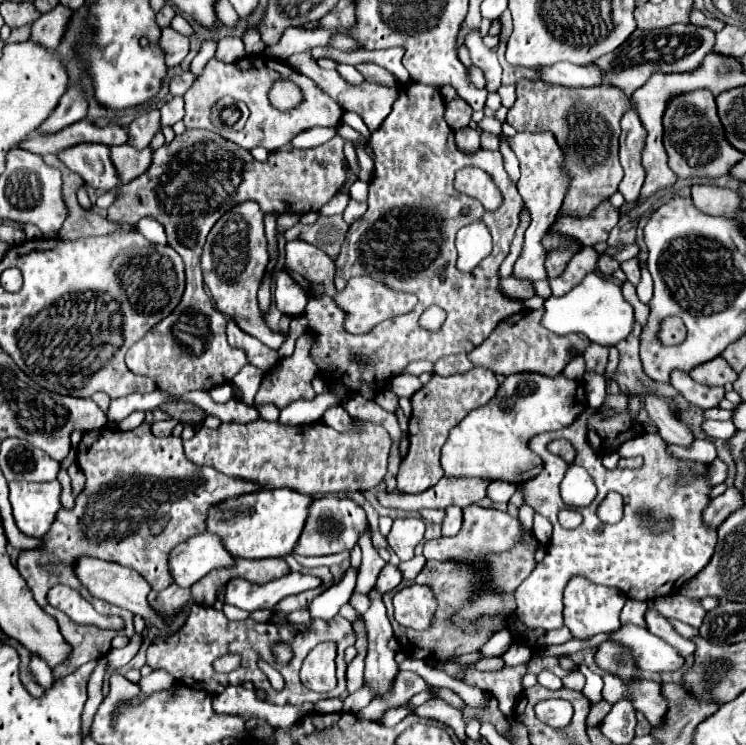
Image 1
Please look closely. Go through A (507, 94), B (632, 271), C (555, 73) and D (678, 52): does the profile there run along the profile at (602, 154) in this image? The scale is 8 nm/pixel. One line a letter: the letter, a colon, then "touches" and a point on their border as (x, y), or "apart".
A: touches (516, 96)
B: apart
C: touches (570, 86)
D: touches (619, 87)

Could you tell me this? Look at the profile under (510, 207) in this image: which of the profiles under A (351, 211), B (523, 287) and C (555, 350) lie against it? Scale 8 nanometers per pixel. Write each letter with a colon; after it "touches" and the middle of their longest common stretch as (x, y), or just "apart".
A: touches (363, 213)
B: touches (506, 293)
C: touches (494, 328)

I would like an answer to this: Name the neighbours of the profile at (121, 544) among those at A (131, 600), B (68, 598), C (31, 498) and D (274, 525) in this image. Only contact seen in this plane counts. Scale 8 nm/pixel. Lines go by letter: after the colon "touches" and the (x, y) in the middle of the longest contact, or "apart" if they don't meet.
A: touches (110, 561)
B: touches (68, 616)
C: touches (54, 522)
D: touches (225, 501)

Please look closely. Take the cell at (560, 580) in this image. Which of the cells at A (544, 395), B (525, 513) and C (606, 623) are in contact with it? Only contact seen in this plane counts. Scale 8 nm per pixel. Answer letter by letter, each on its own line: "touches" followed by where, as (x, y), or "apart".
A: touches (538, 455)
B: touches (531, 507)
C: touches (590, 583)

